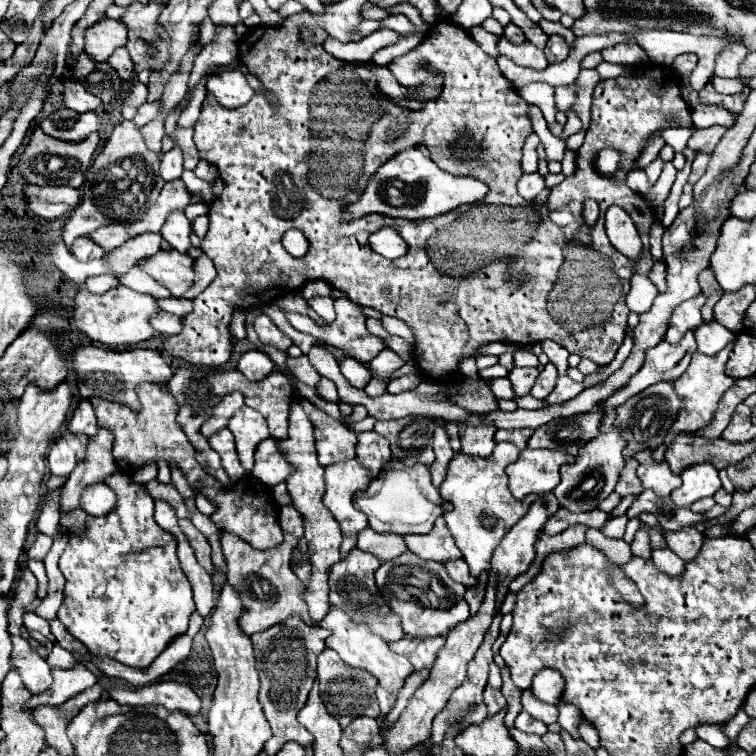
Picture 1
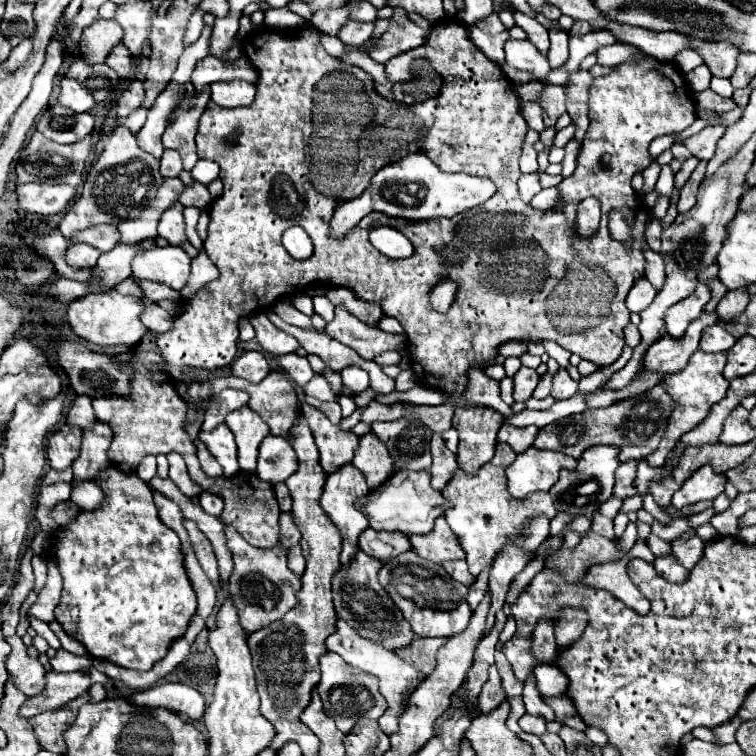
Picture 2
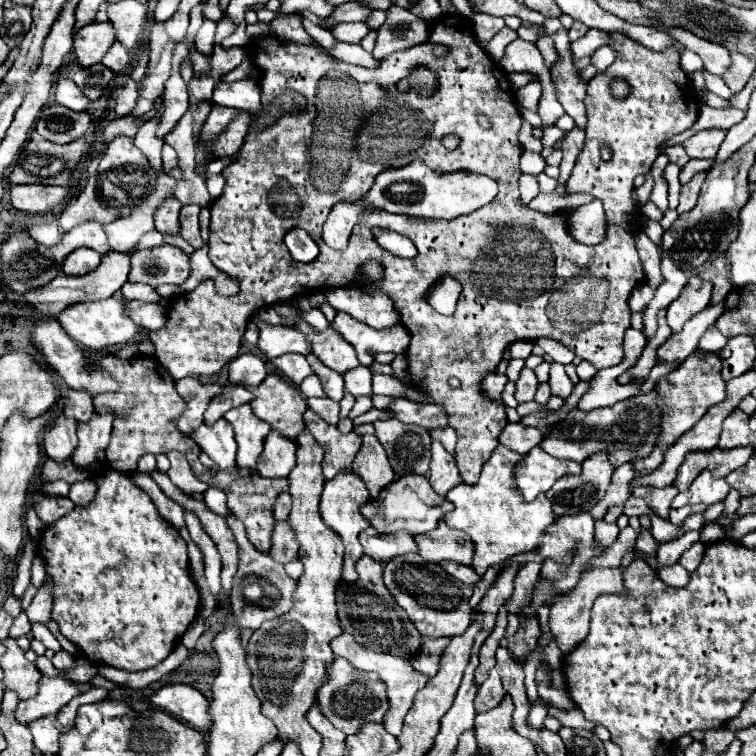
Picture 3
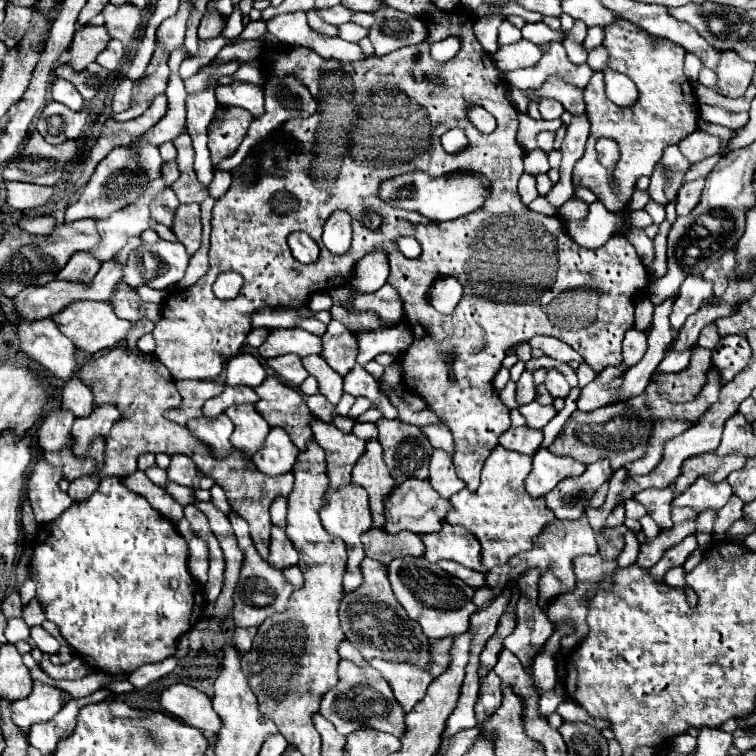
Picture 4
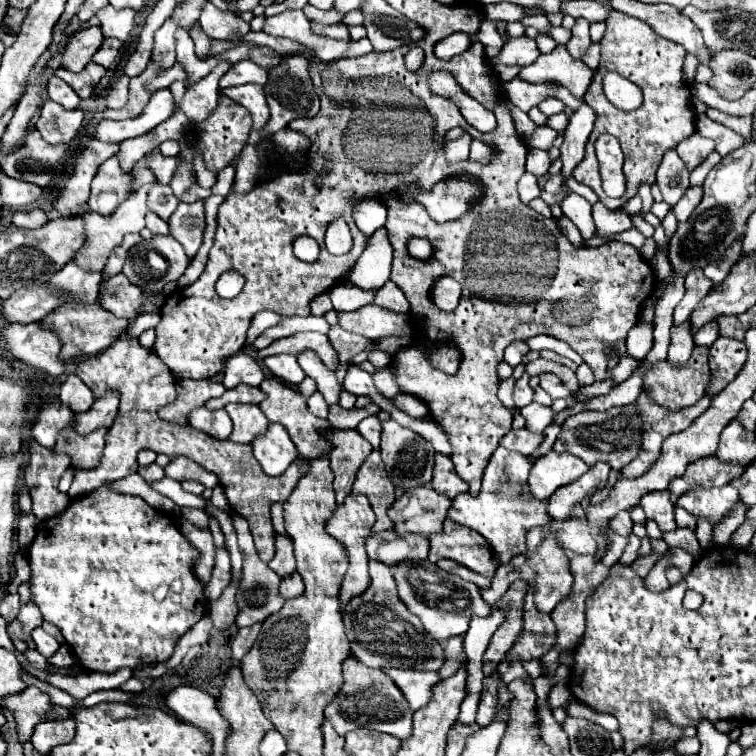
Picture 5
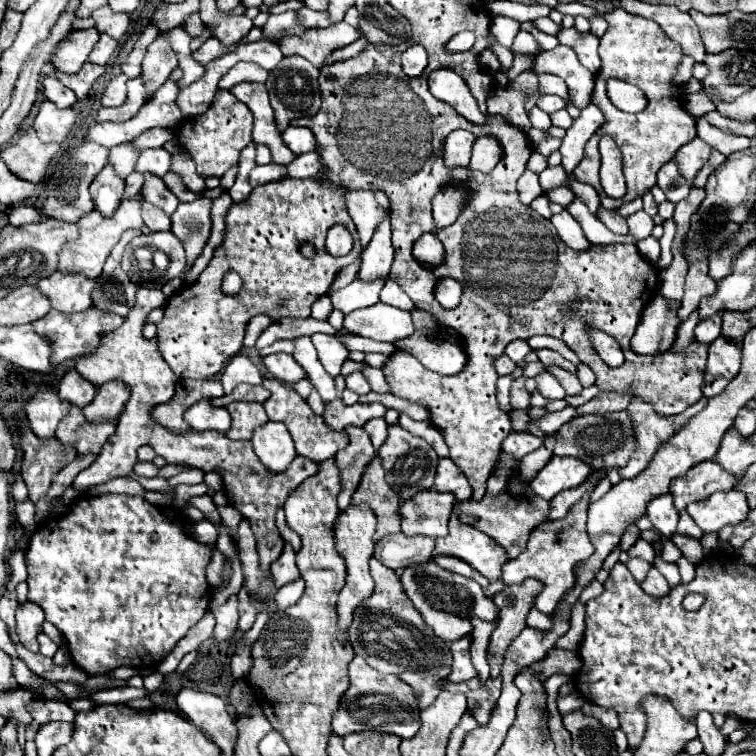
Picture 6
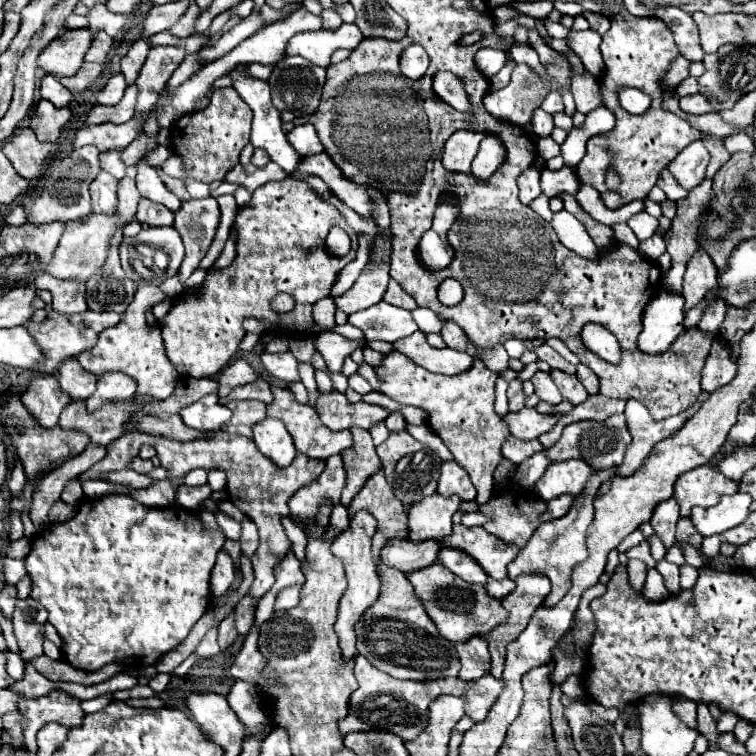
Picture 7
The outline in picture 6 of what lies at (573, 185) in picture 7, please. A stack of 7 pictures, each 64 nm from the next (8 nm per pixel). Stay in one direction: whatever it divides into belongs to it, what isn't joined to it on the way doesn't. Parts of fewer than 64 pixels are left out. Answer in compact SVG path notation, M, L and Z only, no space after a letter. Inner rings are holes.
M554 166L554 168L546 168L542 174L540 174L540 186L544 192L556 188L556 186L568 186L568 174L564 172L562 166Z

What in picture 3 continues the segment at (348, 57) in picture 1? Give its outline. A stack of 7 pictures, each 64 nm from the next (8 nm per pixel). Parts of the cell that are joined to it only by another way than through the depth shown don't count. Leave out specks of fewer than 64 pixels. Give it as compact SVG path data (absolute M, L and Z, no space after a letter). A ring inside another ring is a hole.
M304 18L304 28L306 28L306 32L318 42L318 44L322 44L322 46L332 46L332 42L336 42L336 38L332 36L332 32L330 30L326 30L326 28L320 28L320 26L316 26L316 24L312 24L310 20L306 20Z

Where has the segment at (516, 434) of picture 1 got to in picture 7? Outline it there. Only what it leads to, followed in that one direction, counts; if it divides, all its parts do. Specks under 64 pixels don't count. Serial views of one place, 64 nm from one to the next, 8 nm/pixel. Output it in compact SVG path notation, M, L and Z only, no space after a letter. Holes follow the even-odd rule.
M508 436L502 446L502 456L510 460L512 464L522 464L526 458L534 456L536 452L542 452L544 446L538 440L518 440L514 436Z

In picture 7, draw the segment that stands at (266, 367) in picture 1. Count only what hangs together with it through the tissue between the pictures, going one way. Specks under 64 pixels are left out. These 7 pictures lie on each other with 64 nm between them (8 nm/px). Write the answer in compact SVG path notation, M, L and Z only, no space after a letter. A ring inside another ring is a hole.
M236 360L236 362L232 362L230 366L226 366L224 372L218 376L218 384L220 384L218 396L224 398L224 396L228 396L228 392L230 392L232 388L242 386L242 384L248 384L248 382L252 382L252 380L256 380L256 378L258 378L258 376L254 374L254 370L252 370L252 366L250 366L248 362Z

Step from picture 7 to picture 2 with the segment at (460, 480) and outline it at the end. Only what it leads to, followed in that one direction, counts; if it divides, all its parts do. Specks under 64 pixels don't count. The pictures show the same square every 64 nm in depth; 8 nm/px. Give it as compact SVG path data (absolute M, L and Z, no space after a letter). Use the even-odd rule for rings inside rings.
M438 432L432 434L432 466L430 466L430 476L432 476L432 488L442 492L446 488L446 484L456 476L456 456L444 446L444 440L440 438Z

